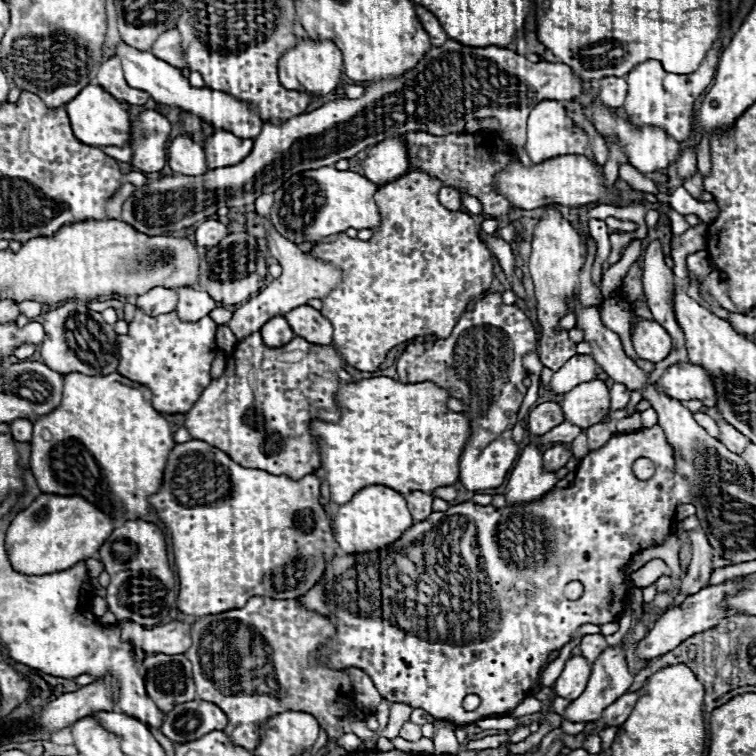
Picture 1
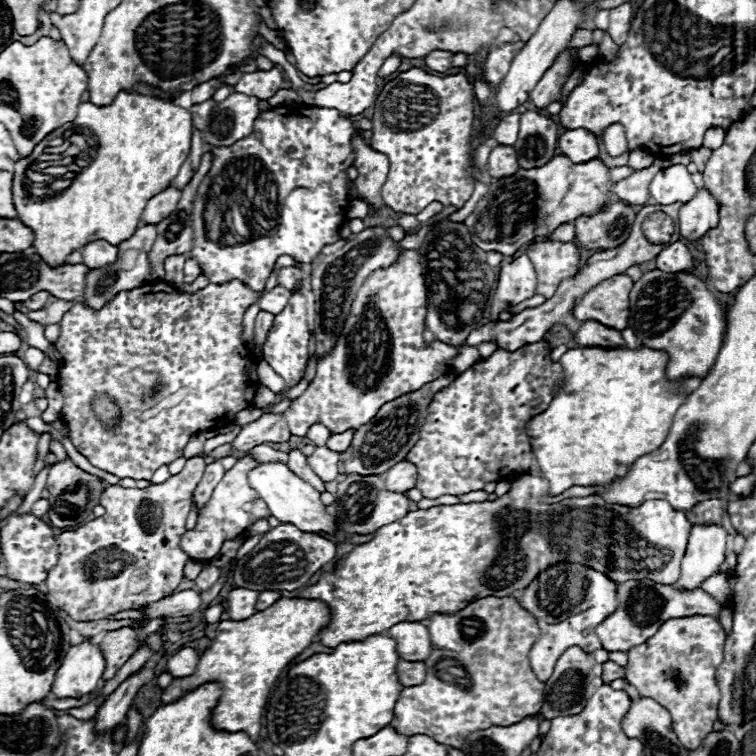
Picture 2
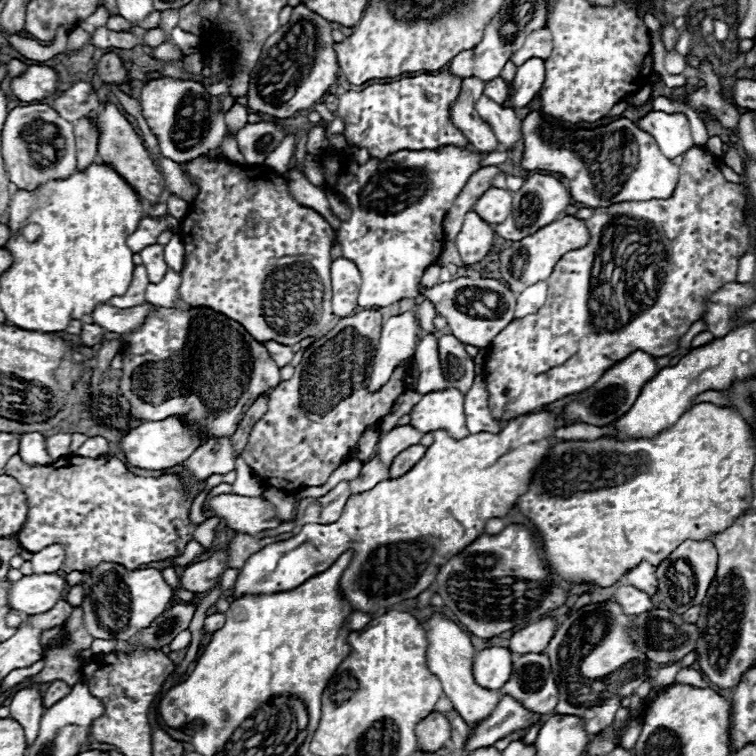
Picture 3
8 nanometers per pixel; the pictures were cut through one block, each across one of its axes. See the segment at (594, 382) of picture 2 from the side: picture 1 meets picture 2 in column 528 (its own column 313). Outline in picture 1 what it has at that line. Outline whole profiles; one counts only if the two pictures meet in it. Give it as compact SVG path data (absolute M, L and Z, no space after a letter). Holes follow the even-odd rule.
M386 376L340 382L336 394L342 414L340 420L314 420L310 424L310 434L320 446L330 500L344 504L356 490L372 484L388 486L400 494L424 490L432 492L434 498L446 502L454 500L456 490L452 484L458 480L458 460L468 440L470 426L464 414L446 408L448 398L450 394L432 382L402 384Z

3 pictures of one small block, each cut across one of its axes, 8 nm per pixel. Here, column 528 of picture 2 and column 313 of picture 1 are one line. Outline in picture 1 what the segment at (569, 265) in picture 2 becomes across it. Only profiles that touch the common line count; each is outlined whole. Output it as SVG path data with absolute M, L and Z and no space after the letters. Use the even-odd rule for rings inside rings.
M408 172L402 178L380 186L374 194L382 222L374 228L374 236L370 240L338 234L336 242L314 244L310 250L312 258L320 258L342 272L338 286L322 300L324 306L320 312L334 324L332 346L346 364L360 372L376 372L394 346L406 344L416 336L448 338L466 306L472 300L480 300L482 294L490 290L494 278L492 254L480 242L470 214L446 210L438 202L432 188L440 186L442 182L426 172Z

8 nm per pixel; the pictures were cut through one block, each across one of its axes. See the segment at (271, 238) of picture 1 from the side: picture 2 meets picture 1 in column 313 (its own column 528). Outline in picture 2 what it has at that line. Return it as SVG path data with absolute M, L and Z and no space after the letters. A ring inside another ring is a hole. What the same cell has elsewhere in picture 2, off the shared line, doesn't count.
M526 254L518 256L500 270L496 292L490 297L493 321L506 306L516 306L536 294L536 270Z

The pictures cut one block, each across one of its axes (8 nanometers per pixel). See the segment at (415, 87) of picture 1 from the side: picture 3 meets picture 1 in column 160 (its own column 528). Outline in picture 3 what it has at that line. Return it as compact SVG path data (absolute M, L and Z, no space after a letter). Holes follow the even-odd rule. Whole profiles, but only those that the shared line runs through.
M532 174L526 178L524 186L512 194L512 212L502 224L496 224L494 230L498 232L498 236L506 240L522 240L524 236L530 236L542 226L554 222L568 204L570 204L570 194L558 178L546 174Z

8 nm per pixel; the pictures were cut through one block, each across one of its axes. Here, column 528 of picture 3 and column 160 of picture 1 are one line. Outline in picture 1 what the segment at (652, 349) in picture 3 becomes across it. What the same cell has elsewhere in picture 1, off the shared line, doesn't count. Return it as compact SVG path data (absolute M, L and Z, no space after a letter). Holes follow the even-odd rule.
M138 306L134 310L134 318L128 322L128 334L118 334L118 354L120 354L120 362L118 362L118 372L134 382L144 384L150 392L152 392L152 406L158 412L166 412L166 414L176 414L184 410L190 410L196 402L196 398L200 398L200 394L204 392L204 388L210 382L210 366L212 360L216 356L216 334L218 324L210 318L204 316L198 322L184 322L178 318L178 314L170 312L170 314L160 314L160 316L148 316L144 314Z

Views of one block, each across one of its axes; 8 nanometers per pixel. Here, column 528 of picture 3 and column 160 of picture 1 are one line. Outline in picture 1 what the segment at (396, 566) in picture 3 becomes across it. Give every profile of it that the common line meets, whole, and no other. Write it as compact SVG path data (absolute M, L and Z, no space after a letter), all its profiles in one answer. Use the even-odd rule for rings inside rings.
M80 372L64 374L62 402L52 412L34 422L30 470L42 492L48 494L80 494L114 516L116 526L126 520L138 520L150 512L148 494L156 494L162 482L166 458L174 446L168 420L150 404L150 390L132 382L118 372L106 376L88 376Z

